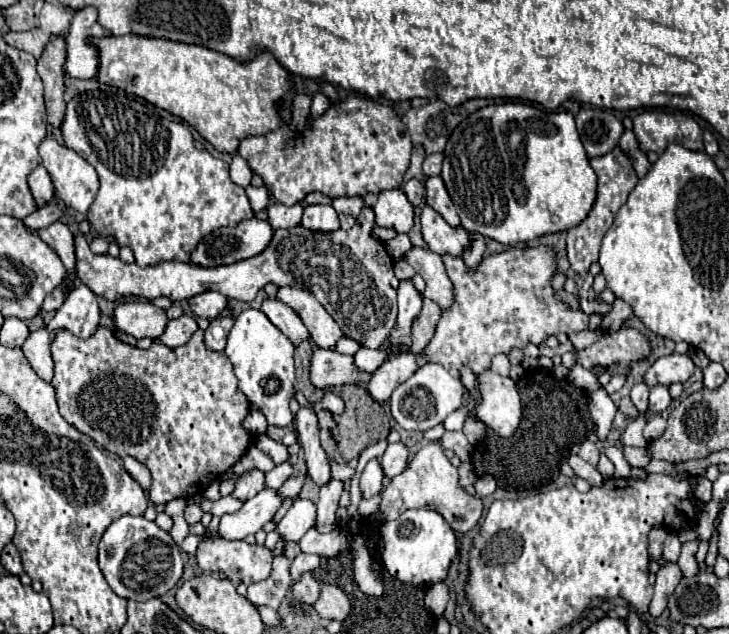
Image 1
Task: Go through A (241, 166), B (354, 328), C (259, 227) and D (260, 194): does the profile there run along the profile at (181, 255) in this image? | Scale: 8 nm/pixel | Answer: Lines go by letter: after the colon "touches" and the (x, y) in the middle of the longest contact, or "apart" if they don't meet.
A: touches (232, 179)
B: touches (160, 261)
C: touches (218, 228)
D: touches (249, 203)

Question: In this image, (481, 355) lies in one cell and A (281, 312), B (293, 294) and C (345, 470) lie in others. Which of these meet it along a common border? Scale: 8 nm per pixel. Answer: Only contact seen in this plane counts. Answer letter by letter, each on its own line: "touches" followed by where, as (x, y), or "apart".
A: apart
B: apart
C: apart

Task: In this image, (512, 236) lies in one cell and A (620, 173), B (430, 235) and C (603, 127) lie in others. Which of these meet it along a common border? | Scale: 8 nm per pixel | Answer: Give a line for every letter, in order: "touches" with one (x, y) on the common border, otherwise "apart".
A: touches (594, 200)
B: touches (465, 228)
C: touches (580, 138)

